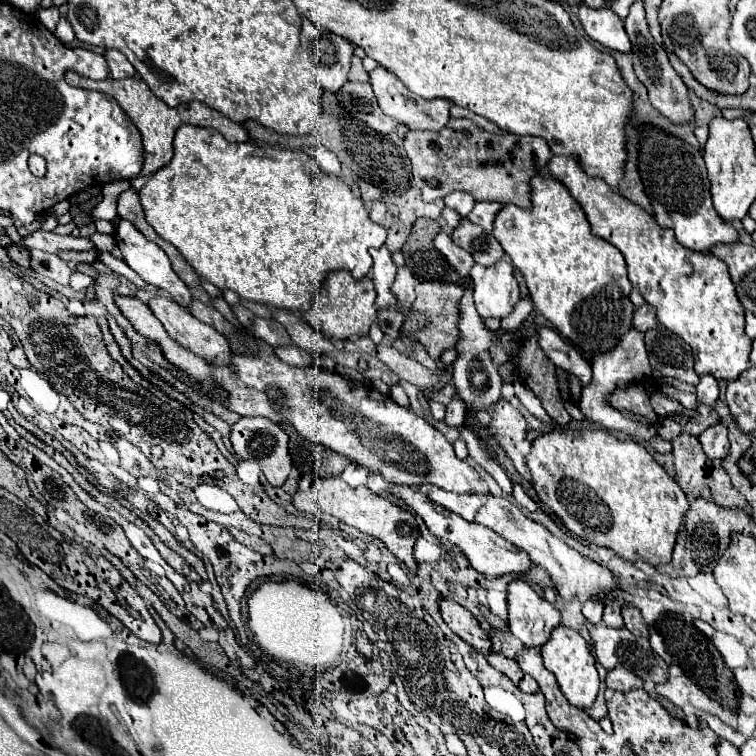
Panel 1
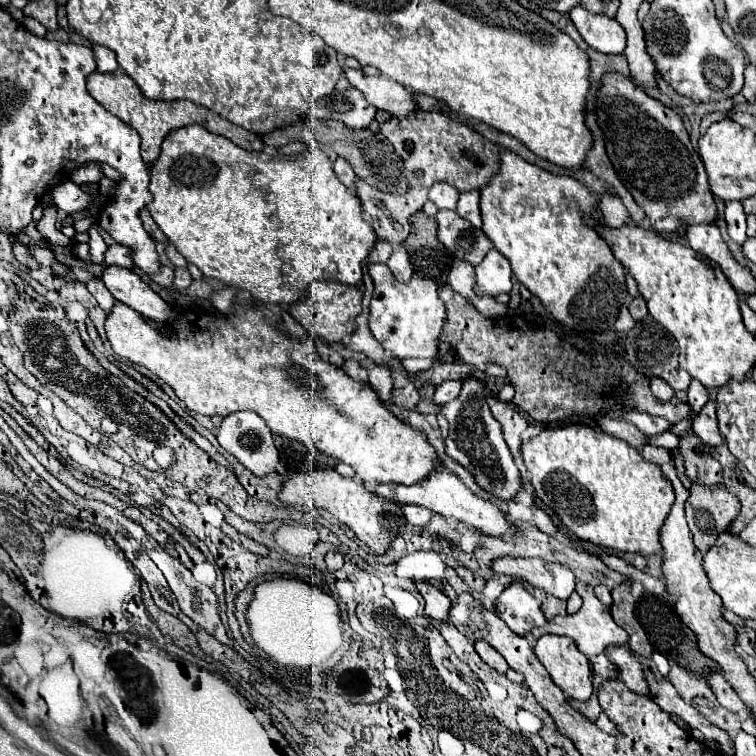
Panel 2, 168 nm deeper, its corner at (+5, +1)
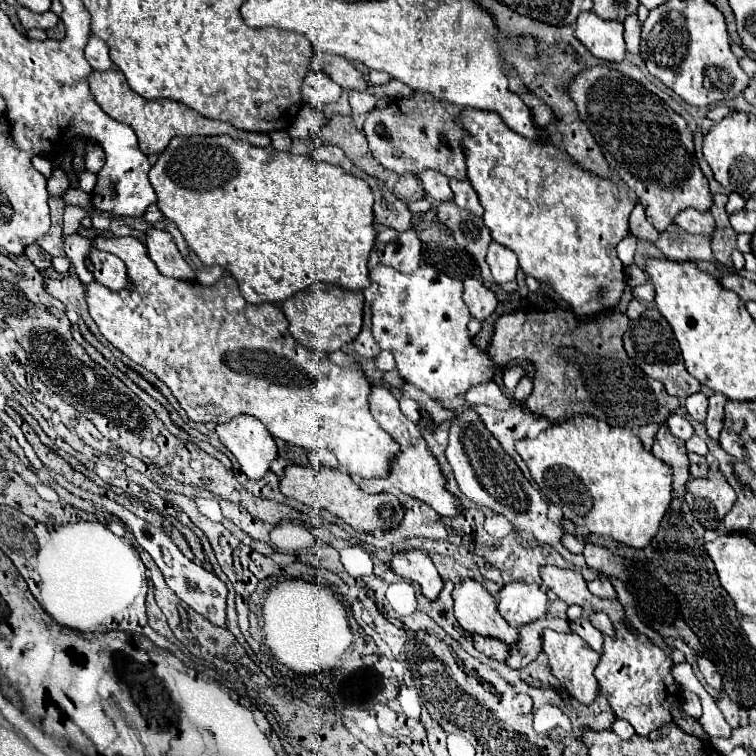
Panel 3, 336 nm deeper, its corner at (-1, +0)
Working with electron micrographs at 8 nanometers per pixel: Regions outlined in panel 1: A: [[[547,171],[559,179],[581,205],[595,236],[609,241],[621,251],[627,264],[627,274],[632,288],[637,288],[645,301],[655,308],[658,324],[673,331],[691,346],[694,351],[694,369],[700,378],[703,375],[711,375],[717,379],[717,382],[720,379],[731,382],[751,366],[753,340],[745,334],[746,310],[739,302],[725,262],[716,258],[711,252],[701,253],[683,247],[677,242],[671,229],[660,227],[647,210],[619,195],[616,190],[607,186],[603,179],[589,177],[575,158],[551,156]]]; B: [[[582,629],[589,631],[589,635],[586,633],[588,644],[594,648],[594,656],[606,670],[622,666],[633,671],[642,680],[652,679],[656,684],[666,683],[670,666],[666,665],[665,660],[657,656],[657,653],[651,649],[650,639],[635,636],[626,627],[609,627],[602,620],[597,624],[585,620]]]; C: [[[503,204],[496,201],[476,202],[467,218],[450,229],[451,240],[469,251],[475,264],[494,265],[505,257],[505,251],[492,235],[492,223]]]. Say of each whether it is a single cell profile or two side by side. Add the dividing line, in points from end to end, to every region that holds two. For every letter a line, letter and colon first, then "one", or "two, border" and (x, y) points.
A: one
B: one
C: two, border (465, 218), (478, 225), (491, 233)

